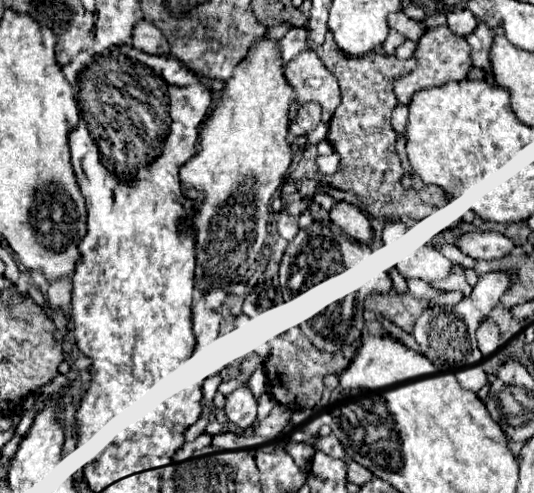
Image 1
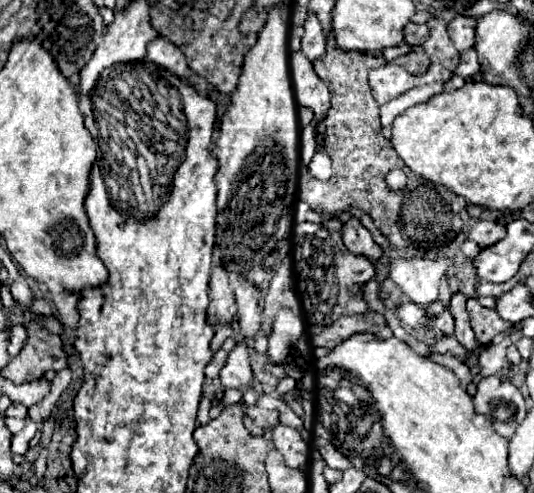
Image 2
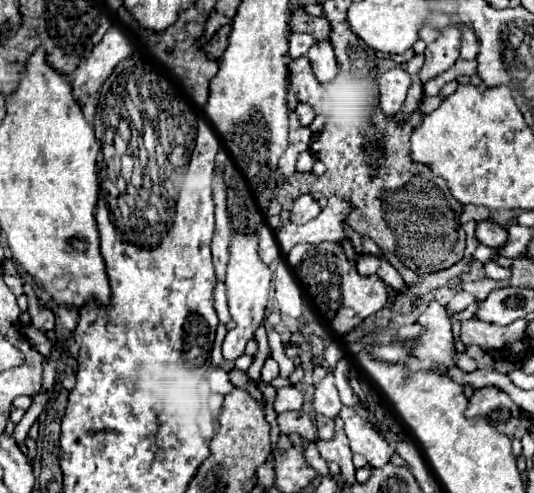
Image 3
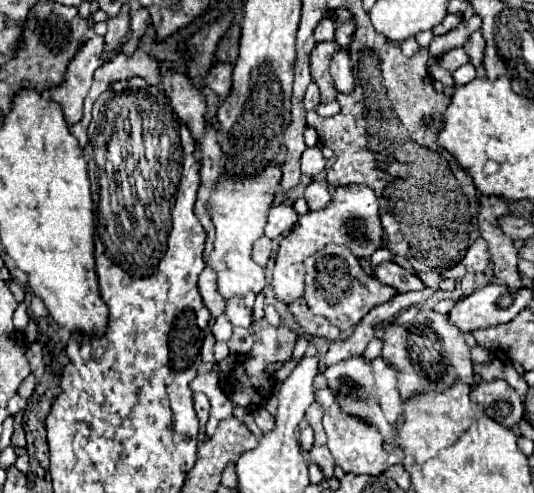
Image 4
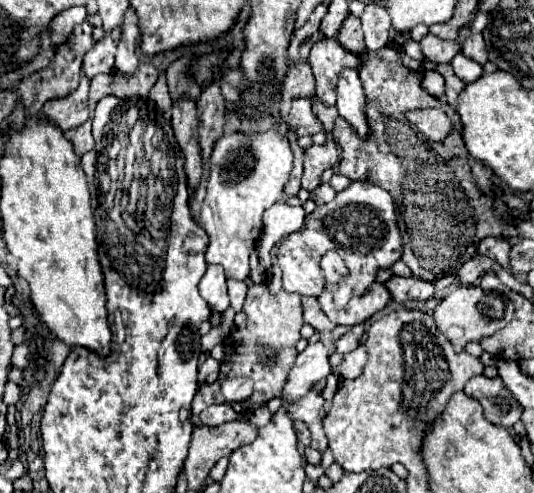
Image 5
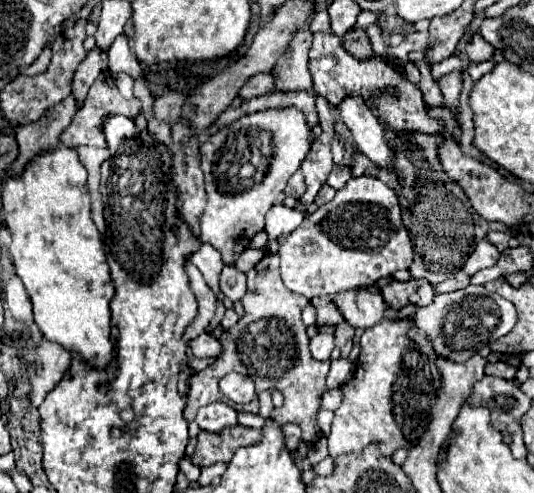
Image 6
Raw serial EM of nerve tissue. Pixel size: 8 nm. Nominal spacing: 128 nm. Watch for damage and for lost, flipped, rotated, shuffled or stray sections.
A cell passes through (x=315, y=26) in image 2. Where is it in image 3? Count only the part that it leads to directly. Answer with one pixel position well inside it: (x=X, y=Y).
(x=322, y=57)

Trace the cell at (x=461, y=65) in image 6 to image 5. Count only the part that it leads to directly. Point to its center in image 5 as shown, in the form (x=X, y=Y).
(x=433, y=82)

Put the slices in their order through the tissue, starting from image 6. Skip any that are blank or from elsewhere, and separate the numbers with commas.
6, 5, 4, 3, 2, 1

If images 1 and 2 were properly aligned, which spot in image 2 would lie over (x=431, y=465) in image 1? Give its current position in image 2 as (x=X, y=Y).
(x=420, y=465)

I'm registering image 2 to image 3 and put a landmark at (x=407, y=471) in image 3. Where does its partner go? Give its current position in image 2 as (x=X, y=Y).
(x=382, y=482)

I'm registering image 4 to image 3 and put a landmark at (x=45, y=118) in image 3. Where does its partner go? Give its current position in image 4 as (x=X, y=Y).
(x=36, y=125)

